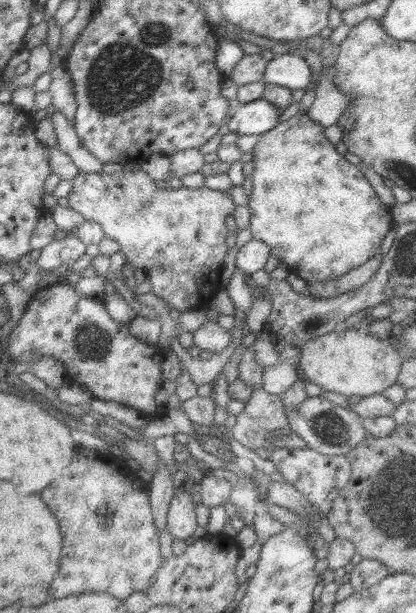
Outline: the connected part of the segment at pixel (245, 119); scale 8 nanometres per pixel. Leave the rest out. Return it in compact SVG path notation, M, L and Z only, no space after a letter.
M263 99L240 104L227 119L229 131L242 135L260 135L273 129L282 112Z

